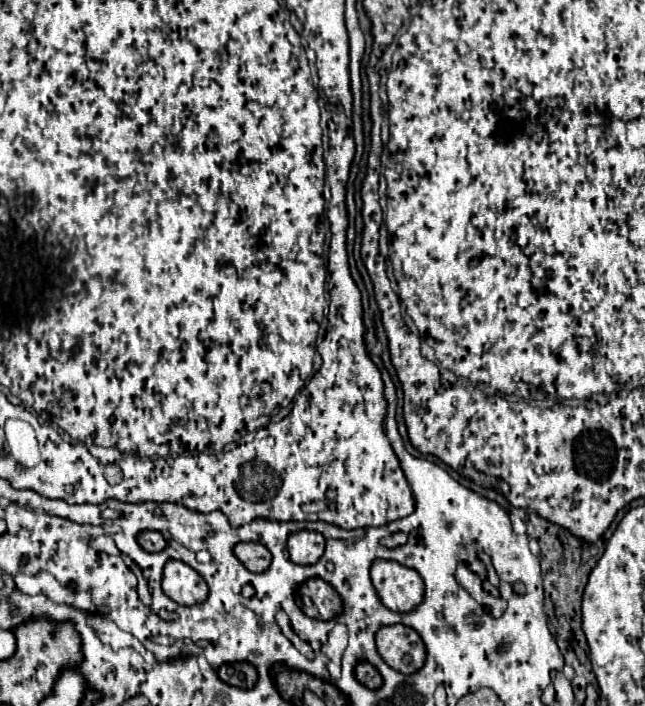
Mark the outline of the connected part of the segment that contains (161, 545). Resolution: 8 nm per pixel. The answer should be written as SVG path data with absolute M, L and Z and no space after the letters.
M141 531L139 537L137 537L139 545L145 549L145 551L163 551L167 547L167 541L165 537L159 533L159 531Z

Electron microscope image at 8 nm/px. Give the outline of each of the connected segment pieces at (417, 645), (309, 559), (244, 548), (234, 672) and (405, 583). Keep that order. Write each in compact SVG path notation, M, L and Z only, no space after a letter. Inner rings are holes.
M385 625L375 633L375 643L379 655L399 673L415 673L425 663L425 645L417 631L405 625ZM409 655L411 661L405 663L403 657Z
M301 529L297 533L291 533L287 539L287 553L291 561L299 565L317 563L323 551L325 551L325 537L317 531Z
M237 543L233 547L235 557L249 569L255 573L265 571L271 565L271 553L265 545L261 543Z
M225 663L217 669L217 675L223 683L233 687L253 687L257 681L257 669L251 663Z
M377 559L371 565L371 581L383 605L391 611L407 613L423 601L423 579L415 569L397 561Z

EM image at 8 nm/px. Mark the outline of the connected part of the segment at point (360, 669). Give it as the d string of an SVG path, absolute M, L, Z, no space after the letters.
M367 661L357 663L357 667L355 667L355 677L357 677L359 683L367 685L369 689L377 689L377 687L381 687L381 683L383 683L379 671L377 671L371 663L367 663Z

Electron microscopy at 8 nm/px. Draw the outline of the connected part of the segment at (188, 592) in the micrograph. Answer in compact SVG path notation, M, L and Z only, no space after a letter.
M169 559L163 569L163 581L161 581L163 593L171 597L179 605L195 605L205 601L209 589L203 577L191 569L187 563Z

